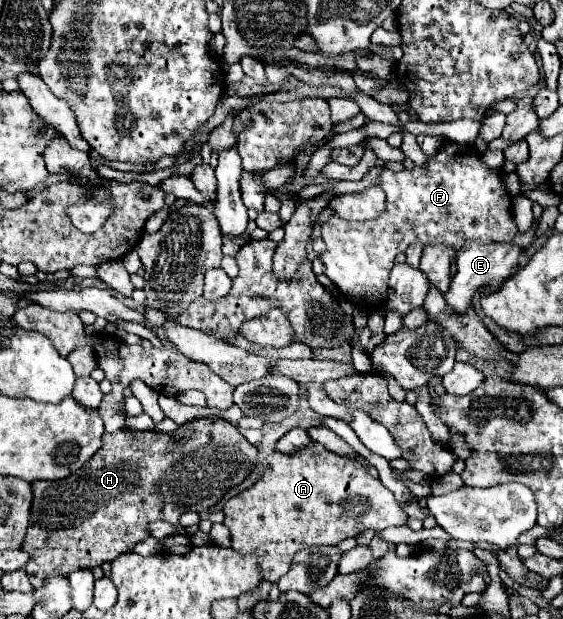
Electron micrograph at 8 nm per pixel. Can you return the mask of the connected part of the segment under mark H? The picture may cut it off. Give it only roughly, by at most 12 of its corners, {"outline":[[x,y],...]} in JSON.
{"outline":[[228,420],[122,428],[32,482],[34,588],[212,510],[258,464]]}

